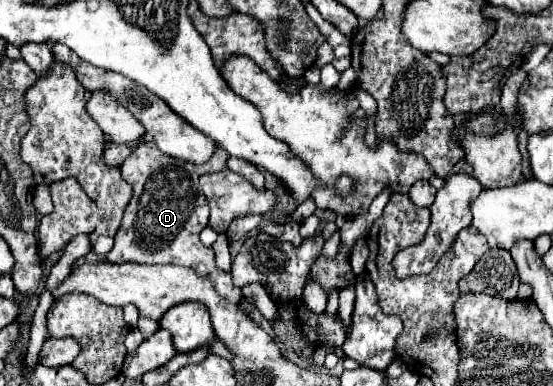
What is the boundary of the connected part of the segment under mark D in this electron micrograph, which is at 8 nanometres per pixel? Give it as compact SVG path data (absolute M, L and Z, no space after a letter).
M147 140L143 142L121 166L125 182L133 186L133 198L125 208L121 226L115 234L115 244L111 252L105 254L105 262L137 262L137 264L173 264L193 268L199 276L209 278L215 292L227 298L229 302L241 300L241 290L231 284L227 274L215 268L215 254L211 248L203 246L199 240L201 230L209 220L209 206L199 188L199 176L219 172L227 166L229 154L217 148L213 158L207 164L195 166L191 162L175 160L159 152L157 144Z

